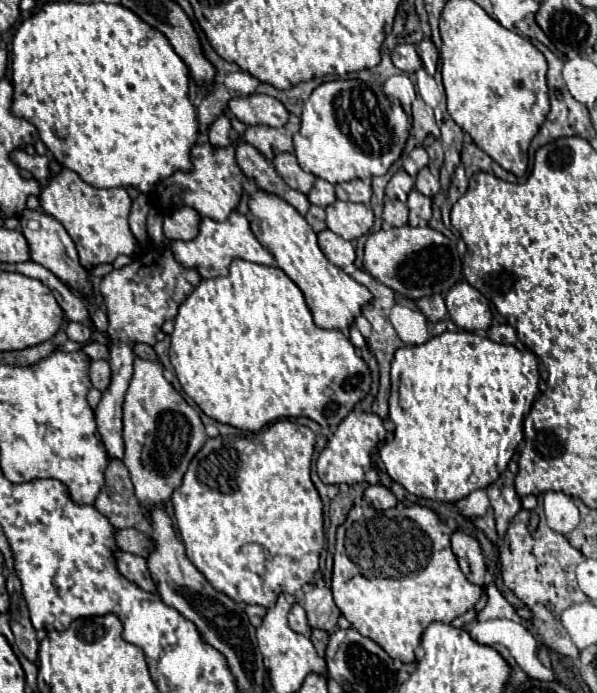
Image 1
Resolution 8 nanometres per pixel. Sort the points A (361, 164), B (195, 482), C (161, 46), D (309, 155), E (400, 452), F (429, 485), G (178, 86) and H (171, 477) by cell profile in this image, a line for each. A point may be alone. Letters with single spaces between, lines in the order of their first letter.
A D
B
C G
E F
H

